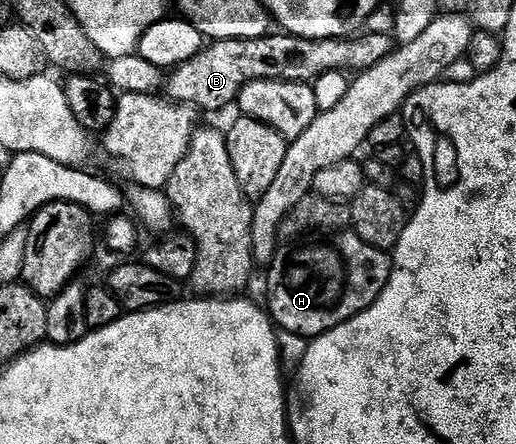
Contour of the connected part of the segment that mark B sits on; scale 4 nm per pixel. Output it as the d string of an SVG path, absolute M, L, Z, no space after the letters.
M271 32L265 38L219 38L211 41L201 53L183 66L177 67L164 86L165 97L176 103L187 103L199 109L222 110L225 106L234 106L241 96L242 89L253 82L303 82L314 84L326 73L361 72L380 64L384 56L396 49L393 33L359 33L349 38L297 38L294 34Z

